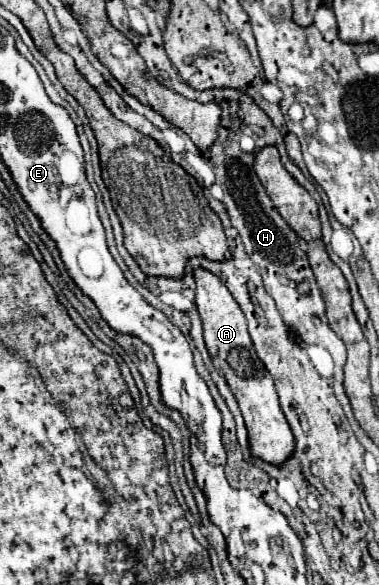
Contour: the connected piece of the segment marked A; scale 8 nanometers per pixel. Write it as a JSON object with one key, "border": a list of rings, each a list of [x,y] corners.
{"border":[[[199,267],[195,269],[195,281],[197,281],[195,303],[203,319],[205,345],[213,359],[213,367],[225,377],[245,417],[245,425],[249,431],[249,443],[251,443],[251,455],[271,465],[283,465],[287,457],[295,453],[295,437],[281,411],[277,391],[273,387],[273,379],[253,349],[245,315],[217,275]]]}

